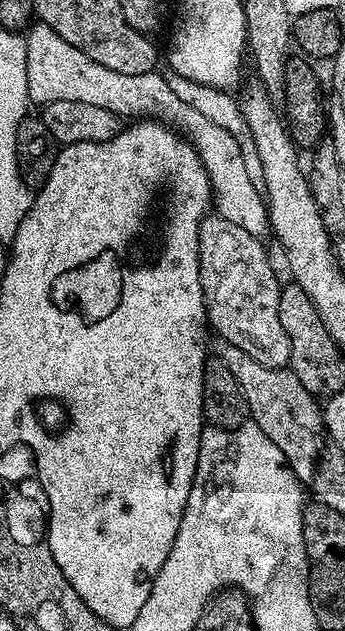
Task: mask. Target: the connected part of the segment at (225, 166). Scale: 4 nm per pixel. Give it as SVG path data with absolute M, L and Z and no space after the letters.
M42 24L32 25L26 31L25 41L31 48L43 46L43 62L47 65L47 102L77 100L81 104L97 104L97 108L105 108L120 116L135 114L131 116L158 120L174 128L191 143L203 162L211 181L214 213L229 220L229 224L237 224L237 228L249 232L249 236L260 240L272 237L267 205L260 189L255 187L253 180L249 180L249 171L245 168L245 160L241 160L241 148L237 140L233 140L225 128L213 124L213 120L208 120L201 112L189 108L185 100L180 100L173 88L169 88L162 73L159 75L159 72L150 70L137 76L125 76L125 72L113 72L97 64L97 60L85 56L85 52L73 48L73 44L61 40L57 32Z

